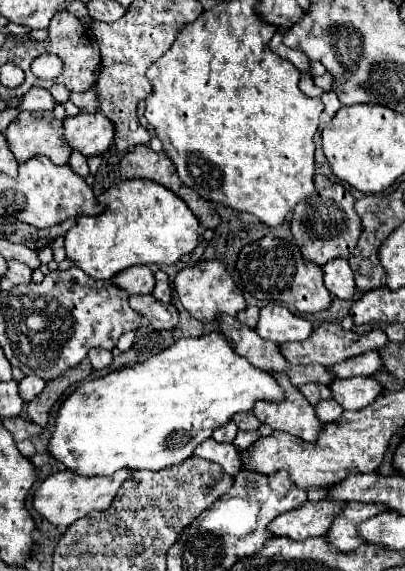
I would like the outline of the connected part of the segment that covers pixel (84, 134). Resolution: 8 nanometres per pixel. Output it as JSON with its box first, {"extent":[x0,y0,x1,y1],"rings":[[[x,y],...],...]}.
{"extent":[63,114,113,156],"rings":[[[77,114],[63,120],[65,140],[83,156],[99,156],[113,142],[113,124],[103,114]]]}

